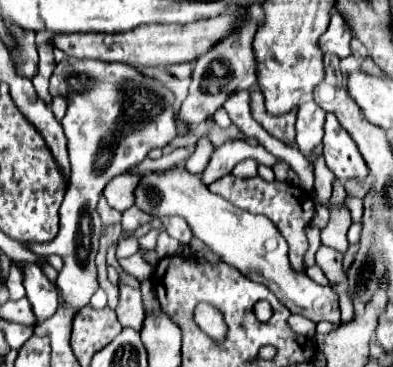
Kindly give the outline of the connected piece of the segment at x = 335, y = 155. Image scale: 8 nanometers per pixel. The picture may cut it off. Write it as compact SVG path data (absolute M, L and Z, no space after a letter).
M327 114L323 144L325 144L323 150L325 162L329 170L335 174L335 178L339 180L367 178L369 168L363 156L359 156L357 144L351 140L351 136L347 136L347 132L343 132L343 126L339 124L335 114Z

